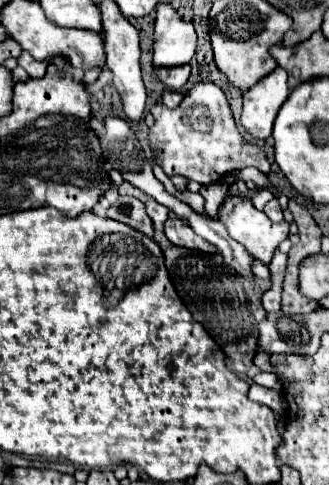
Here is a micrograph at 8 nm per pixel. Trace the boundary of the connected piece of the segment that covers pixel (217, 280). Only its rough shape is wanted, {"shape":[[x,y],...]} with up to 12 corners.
{"shape":[[129,182],[119,194],[147,206],[153,238],[193,318],[243,372],[267,316],[257,282],[221,254],[177,248],[169,210]]}

